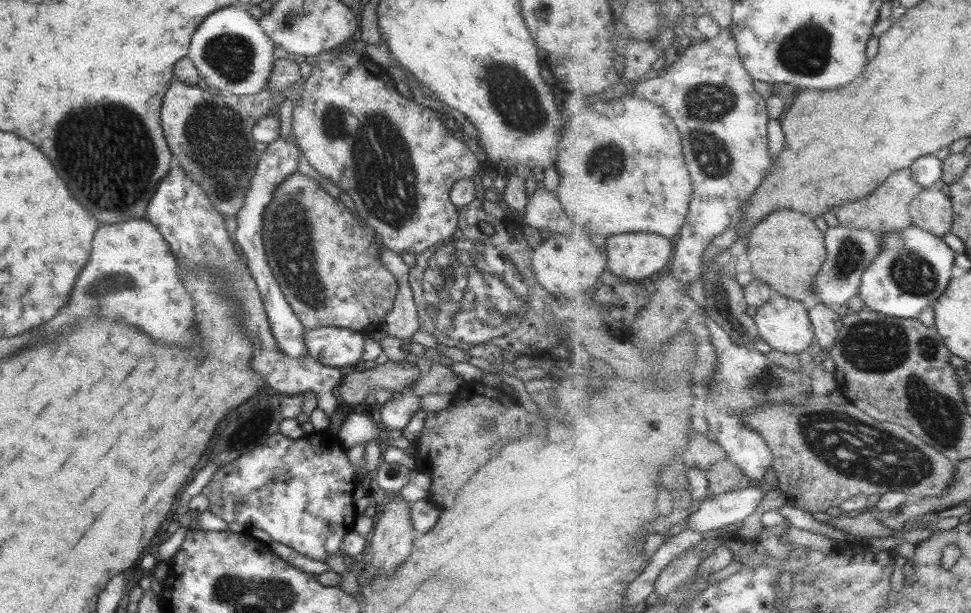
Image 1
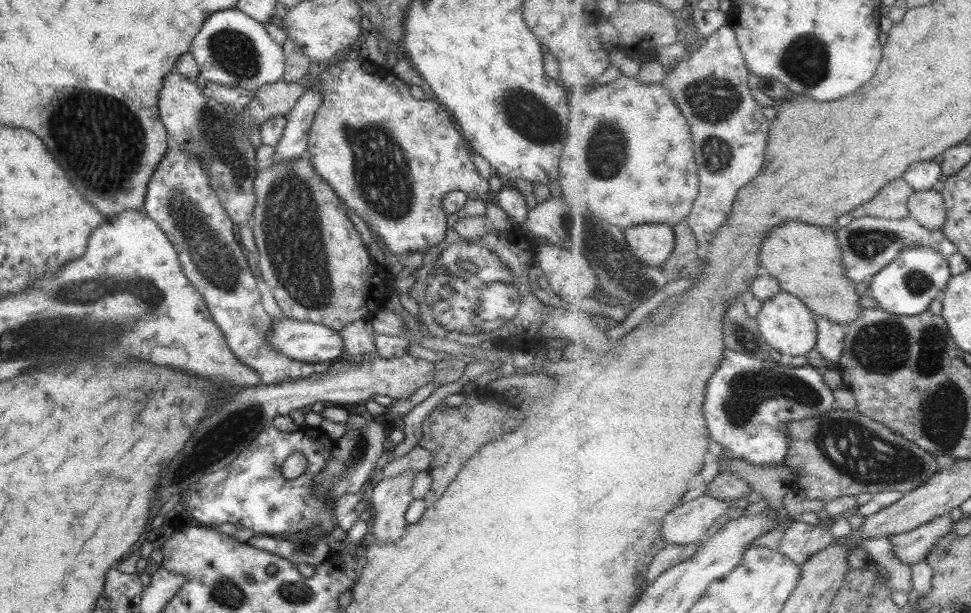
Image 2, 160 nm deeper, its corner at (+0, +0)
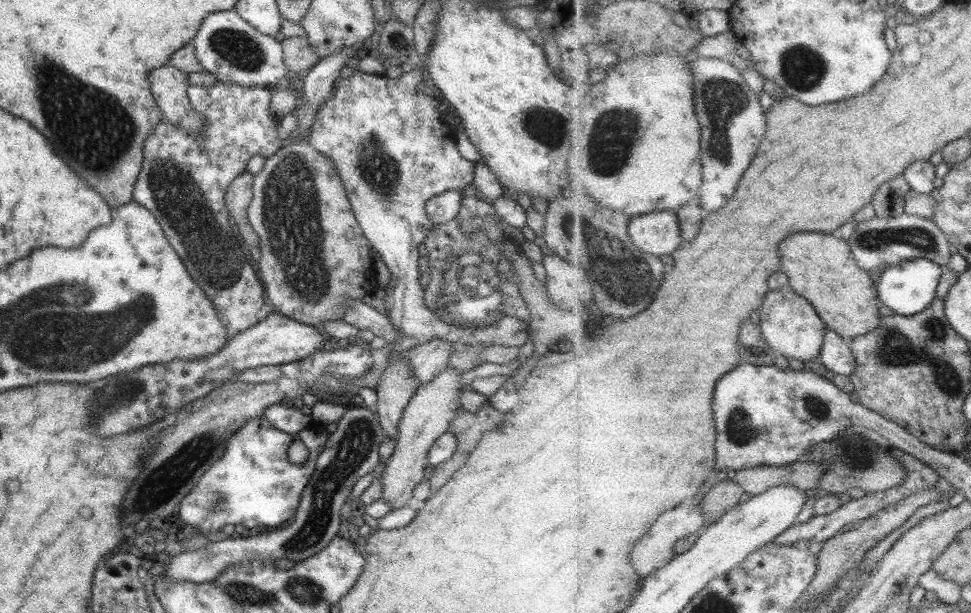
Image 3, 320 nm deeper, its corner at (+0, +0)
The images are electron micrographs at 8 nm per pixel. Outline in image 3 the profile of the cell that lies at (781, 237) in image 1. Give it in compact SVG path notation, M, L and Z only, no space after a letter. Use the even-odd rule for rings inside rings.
M799 232L785 240L779 254L782 256L782 270L787 273L790 280L789 288L810 301L827 328L838 332L847 344L850 345L854 338L867 334L880 326L881 321L879 320L882 317L879 314L877 288L873 287L871 274L856 263L847 241L835 238L831 233Z

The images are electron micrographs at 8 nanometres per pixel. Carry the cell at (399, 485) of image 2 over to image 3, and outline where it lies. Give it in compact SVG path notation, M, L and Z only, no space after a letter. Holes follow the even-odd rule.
M446 367L441 372L433 375L426 383L421 383L413 396L408 400L407 406L403 409L401 420L397 425L398 432L394 438L394 451L389 457L389 461L384 466L381 473L382 480L382 498L386 500L392 509L402 507L406 504L406 500L412 495L414 486L429 473L429 465L427 462L428 450L431 445L448 430L449 422L455 416L455 410L460 407L459 397L461 396L462 386L460 382L462 373L451 367Z

